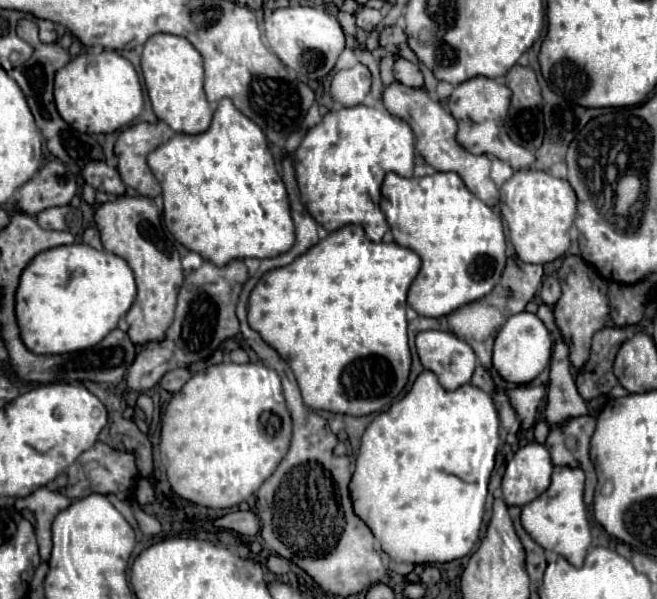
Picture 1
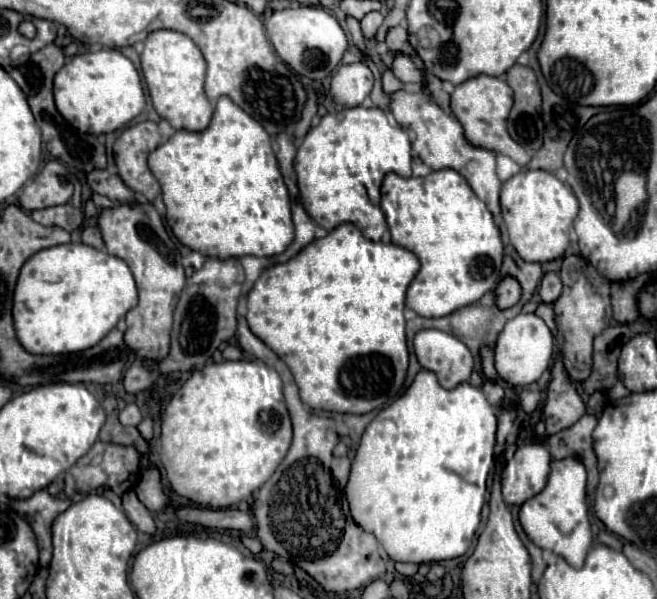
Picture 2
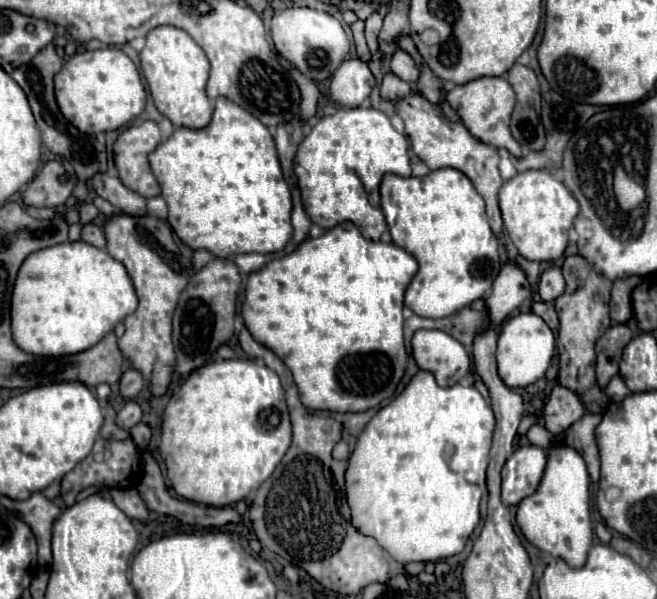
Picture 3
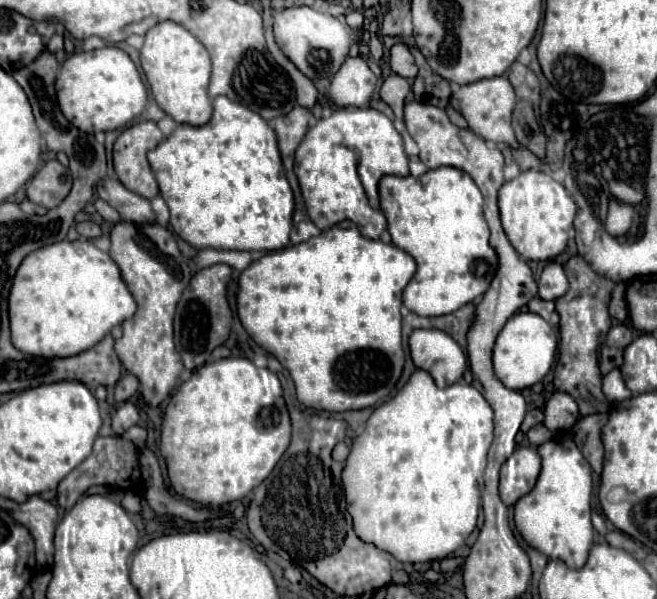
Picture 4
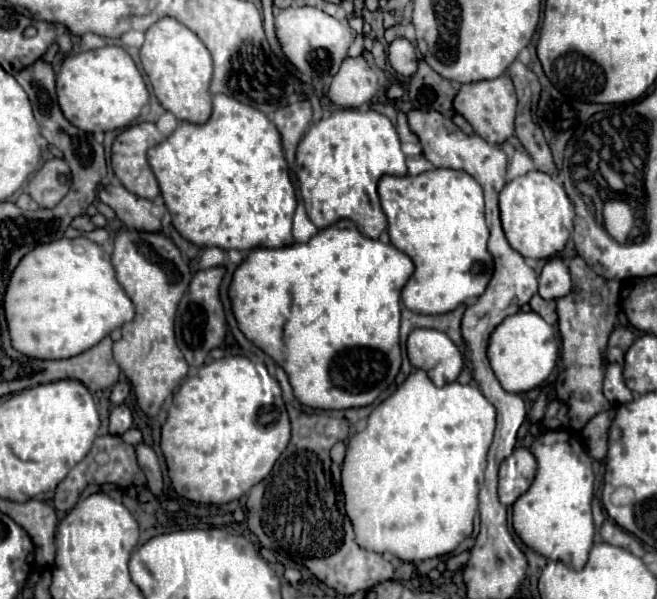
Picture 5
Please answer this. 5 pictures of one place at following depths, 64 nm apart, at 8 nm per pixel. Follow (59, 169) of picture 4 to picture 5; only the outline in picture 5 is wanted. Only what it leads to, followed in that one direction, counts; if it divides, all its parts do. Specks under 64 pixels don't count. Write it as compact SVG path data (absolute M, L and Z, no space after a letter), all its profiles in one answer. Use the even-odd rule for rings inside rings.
M48 160L28 182L28 194L42 206L54 208L70 190L70 168L64 160Z

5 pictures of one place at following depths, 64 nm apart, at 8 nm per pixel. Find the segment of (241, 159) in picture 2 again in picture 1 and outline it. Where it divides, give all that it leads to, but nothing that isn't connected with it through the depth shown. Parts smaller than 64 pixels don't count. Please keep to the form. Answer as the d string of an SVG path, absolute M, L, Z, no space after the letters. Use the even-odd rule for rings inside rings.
M228 98L220 100L220 104L218 104L218 108L214 112L214 120L212 120L212 124L210 124L210 128L206 132L196 134L196 136L176 134L166 144L158 146L154 152L148 154L148 166L150 166L150 170L156 176L156 180L162 186L162 196L164 196L164 224L166 224L166 228L170 230L170 234L182 246L186 246L188 250L200 254L204 260L210 260L216 266L224 266L224 264L228 264L232 260L244 260L244 258L274 258L274 256L280 256L280 254L284 254L284 252L288 252L292 248L292 244L294 244L294 224L292 224L292 218L290 218L288 194L286 194L284 182L282 182L282 178L278 174L276 162L274 162L270 146L266 142L266 136L264 136L264 132L250 118L246 118L242 112L238 112Z

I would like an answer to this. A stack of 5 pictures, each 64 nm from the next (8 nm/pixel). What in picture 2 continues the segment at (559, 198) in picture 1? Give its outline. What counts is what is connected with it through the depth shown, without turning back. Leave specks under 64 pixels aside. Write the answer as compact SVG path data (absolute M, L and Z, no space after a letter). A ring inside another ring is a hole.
M522 170L502 184L502 218L516 252L526 262L550 262L562 258L568 248L568 232L578 214L572 188L546 170Z

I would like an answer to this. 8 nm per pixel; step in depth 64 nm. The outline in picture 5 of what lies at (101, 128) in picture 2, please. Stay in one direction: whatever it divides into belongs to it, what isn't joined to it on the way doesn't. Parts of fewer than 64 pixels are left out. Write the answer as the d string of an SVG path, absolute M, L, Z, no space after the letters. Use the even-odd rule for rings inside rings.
M104 46L98 50L68 56L56 78L58 104L70 124L84 132L108 132L126 128L136 120L148 102L148 90L134 60L120 46Z

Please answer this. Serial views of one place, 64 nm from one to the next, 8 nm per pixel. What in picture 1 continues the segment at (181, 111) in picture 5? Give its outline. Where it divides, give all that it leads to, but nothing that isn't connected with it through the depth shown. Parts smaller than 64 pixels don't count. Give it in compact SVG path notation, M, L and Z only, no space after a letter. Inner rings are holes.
M154 34L144 44L142 74L146 90L158 120L166 122L174 132L202 134L212 122L212 108L204 94L204 66L198 50L182 36Z

